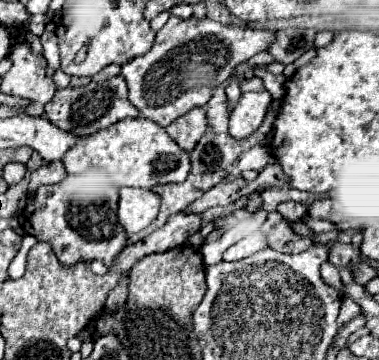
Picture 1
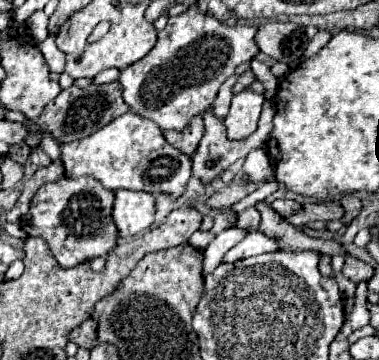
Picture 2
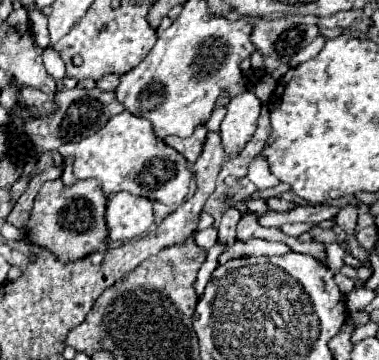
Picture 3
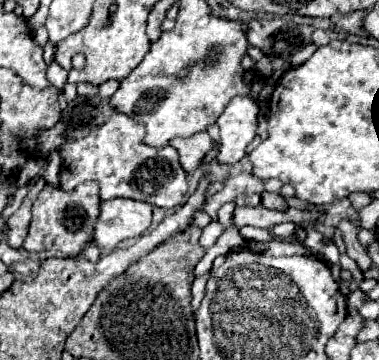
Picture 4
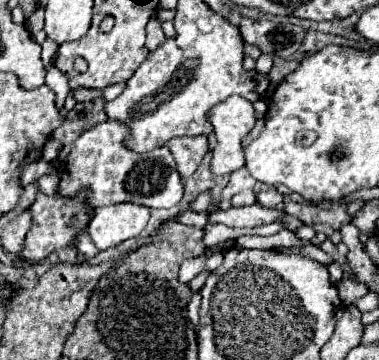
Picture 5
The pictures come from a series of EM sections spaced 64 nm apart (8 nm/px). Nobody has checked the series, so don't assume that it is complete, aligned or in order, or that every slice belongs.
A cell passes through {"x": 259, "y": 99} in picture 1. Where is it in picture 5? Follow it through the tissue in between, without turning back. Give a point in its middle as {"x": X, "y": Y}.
{"x": 232, "y": 121}

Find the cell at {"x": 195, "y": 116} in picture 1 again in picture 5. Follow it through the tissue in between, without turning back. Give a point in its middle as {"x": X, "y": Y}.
{"x": 189, "y": 152}

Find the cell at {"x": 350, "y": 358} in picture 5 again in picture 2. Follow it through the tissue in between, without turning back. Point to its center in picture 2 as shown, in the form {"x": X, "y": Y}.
{"x": 371, "y": 348}

